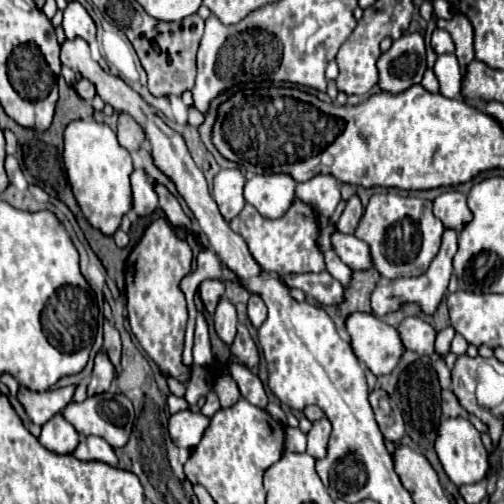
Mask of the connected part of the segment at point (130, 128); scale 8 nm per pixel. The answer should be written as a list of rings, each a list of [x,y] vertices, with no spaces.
[[[120,114],[120,118],[118,118],[118,142],[126,150],[132,152],[132,150],[138,150],[144,140],[146,140],[144,128],[130,114]]]

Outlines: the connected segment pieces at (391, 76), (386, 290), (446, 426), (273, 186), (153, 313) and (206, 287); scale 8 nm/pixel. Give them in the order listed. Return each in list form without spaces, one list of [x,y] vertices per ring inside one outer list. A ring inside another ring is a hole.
[[[414,32],[414,34],[404,34],[402,38],[394,40],[392,46],[380,54],[378,58],[378,86],[382,92],[390,92],[390,94],[402,94],[406,92],[410,86],[420,84],[422,76],[426,72],[426,44],[422,34]]]
[[[446,230],[444,236],[442,236],[440,252],[432,260],[430,268],[424,274],[414,276],[414,278],[396,278],[396,280],[390,280],[390,282],[384,282],[384,284],[376,286],[376,290],[372,292],[372,310],[376,312],[376,316],[382,318],[388,312],[396,312],[402,306],[412,304],[412,302],[418,304],[424,314],[434,314],[436,308],[438,308],[438,304],[442,302],[446,290],[448,290],[448,280],[452,276],[452,258],[456,254],[456,248],[458,248],[458,234],[452,232],[452,230]]]
[[[448,418],[440,424],[440,430],[438,430],[438,440],[436,440],[436,454],[448,474],[448,478],[456,484],[456,486],[462,486],[462,484],[474,484],[474,482],[480,482],[486,472],[488,472],[488,452],[486,448],[482,446],[482,440],[480,440],[480,432],[472,426],[470,420],[466,418]]]
[[[290,174],[254,176],[244,186],[244,198],[264,218],[280,218],[294,200],[294,178]]]
[[[158,218],[146,228],[126,260],[126,298],[132,334],[136,334],[140,346],[158,364],[160,372],[180,382],[188,382],[192,374],[192,366],[182,362],[188,308],[180,290],[180,280],[192,270],[192,258],[190,244],[176,236],[174,226],[166,218]]]
[[[204,280],[200,284],[200,298],[210,314],[214,314],[216,304],[224,296],[224,282],[222,280]]]

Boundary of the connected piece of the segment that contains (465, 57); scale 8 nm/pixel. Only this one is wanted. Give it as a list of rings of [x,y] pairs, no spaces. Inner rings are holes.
[[[454,14],[450,20],[438,18],[436,26],[442,30],[448,30],[450,36],[454,38],[456,56],[458,56],[458,62],[460,62],[462,74],[464,74],[464,64],[468,64],[468,60],[474,60],[474,28],[472,28],[472,22],[464,14]]]

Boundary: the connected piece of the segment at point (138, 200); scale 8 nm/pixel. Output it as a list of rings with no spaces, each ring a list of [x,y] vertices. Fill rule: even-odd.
[[[134,170],[130,174],[132,184],[132,212],[138,216],[148,216],[158,206],[156,192],[152,192],[152,180],[144,170]]]

